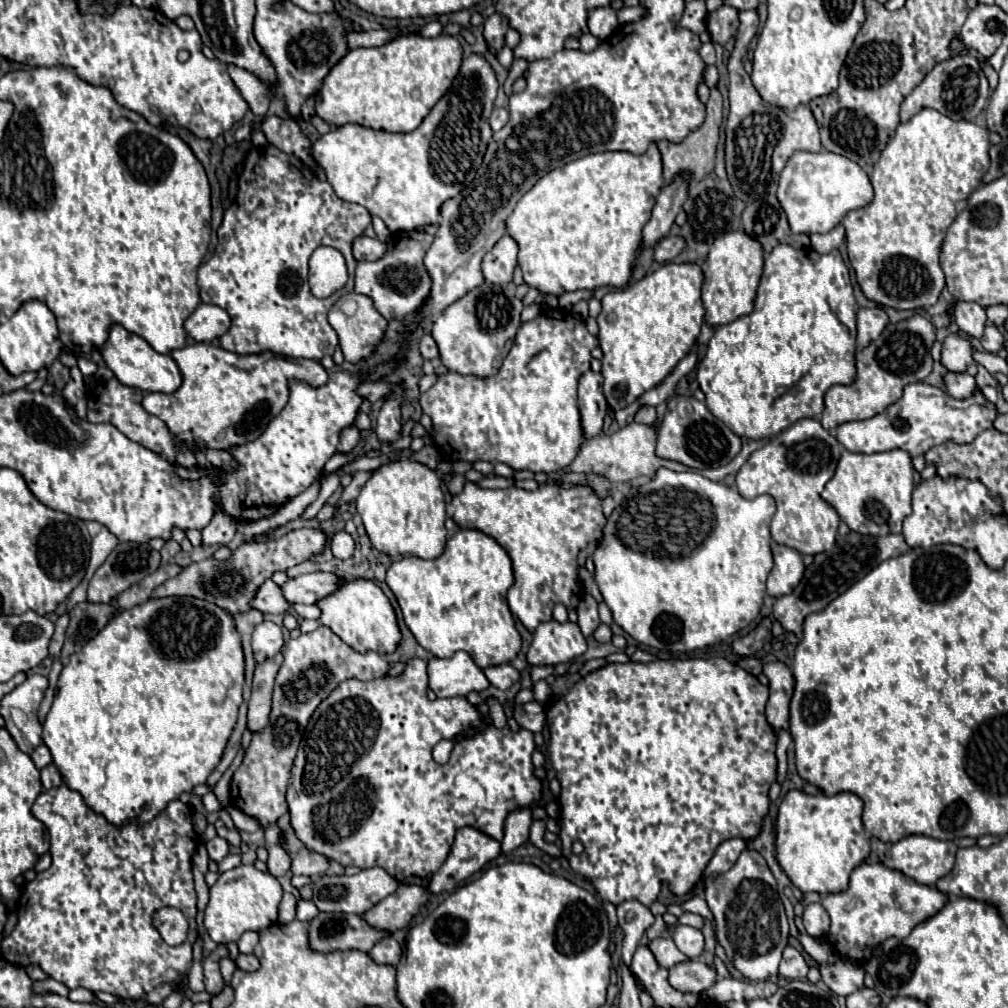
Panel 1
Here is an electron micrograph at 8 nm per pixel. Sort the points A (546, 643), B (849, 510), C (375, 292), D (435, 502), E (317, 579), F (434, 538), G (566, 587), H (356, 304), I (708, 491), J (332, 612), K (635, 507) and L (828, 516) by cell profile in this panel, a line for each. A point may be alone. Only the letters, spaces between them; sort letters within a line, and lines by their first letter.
A
B
C
D F
E
G
H
I K
J
L

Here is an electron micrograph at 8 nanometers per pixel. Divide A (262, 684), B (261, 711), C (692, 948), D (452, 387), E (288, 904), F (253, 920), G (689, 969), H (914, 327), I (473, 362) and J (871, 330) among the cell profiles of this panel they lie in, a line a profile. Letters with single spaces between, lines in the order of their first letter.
A B
C
D
E
F
G
H
I
J

